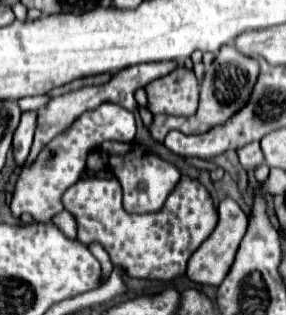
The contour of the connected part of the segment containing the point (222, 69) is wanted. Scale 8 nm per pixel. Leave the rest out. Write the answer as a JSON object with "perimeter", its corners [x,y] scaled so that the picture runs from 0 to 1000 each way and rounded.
{"perimeter":[[[790,140],[762,159],[762,178],[741,203],[720,210],[713,248],[699,260],[699,337],[678,368],[657,375],[601,375],[587,362],[545,362],[524,394],[524,425],[538,444],[566,451],[594,413],[629,413],[643,425],[706,425],[734,413],[734,400],[783,394],[825,349],[839,349],[881,292],[881,273],[902,248],[902,190],[839,171],[811,140]]]}

